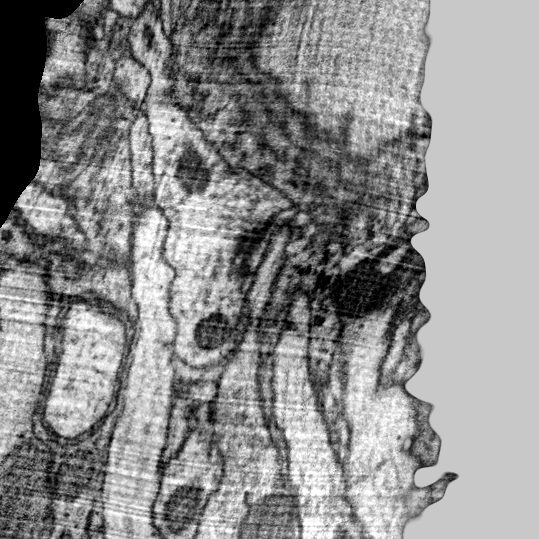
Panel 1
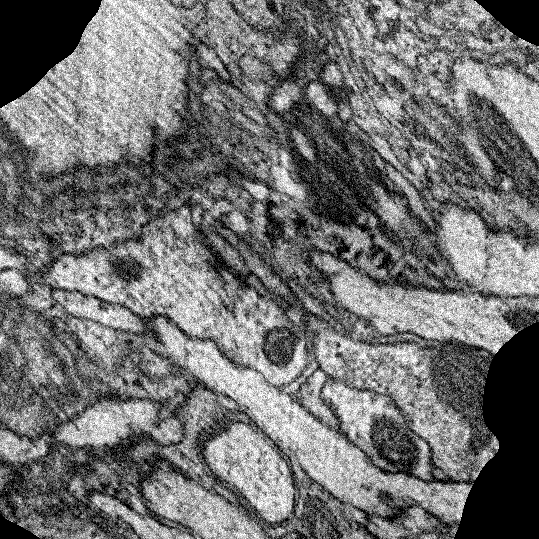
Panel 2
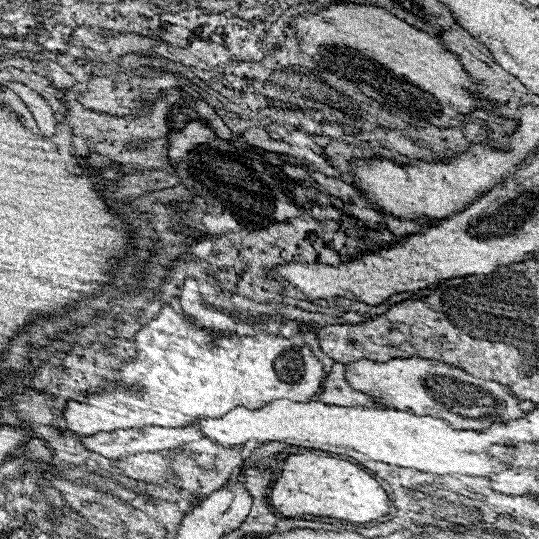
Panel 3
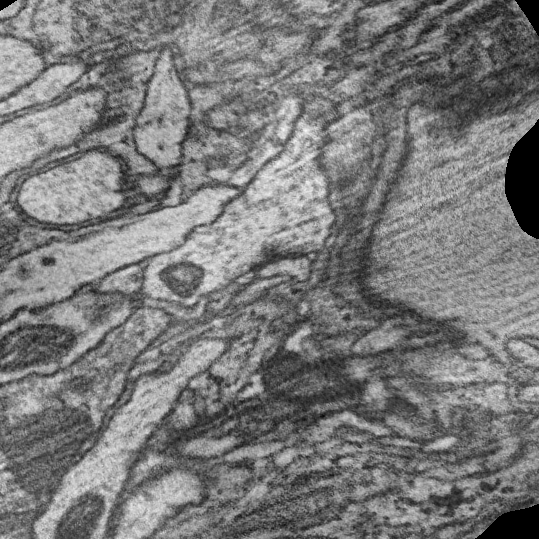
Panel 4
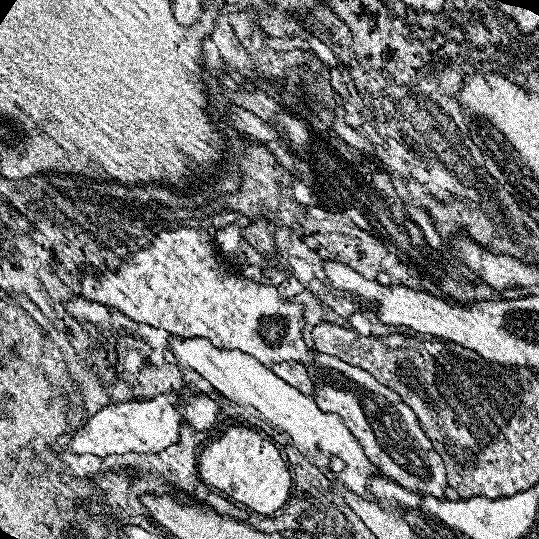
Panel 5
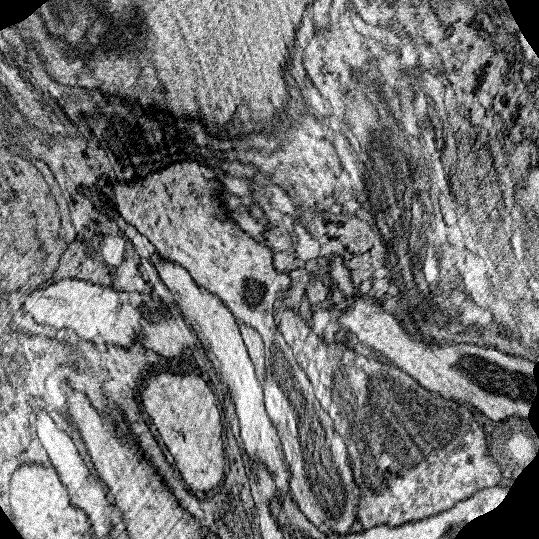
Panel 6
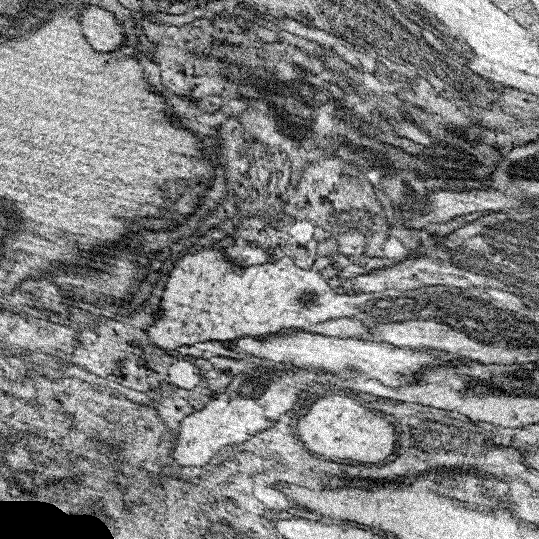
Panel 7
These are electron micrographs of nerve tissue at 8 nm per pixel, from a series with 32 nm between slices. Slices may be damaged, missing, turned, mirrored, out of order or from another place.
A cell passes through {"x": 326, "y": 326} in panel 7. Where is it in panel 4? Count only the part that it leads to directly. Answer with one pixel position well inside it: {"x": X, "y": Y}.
{"x": 127, "y": 280}

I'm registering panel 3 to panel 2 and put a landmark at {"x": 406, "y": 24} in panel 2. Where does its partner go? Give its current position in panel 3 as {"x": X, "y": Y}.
{"x": 231, "y": 22}

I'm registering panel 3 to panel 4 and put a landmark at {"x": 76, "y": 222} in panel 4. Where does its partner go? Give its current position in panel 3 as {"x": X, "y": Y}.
{"x": 340, "y": 461}

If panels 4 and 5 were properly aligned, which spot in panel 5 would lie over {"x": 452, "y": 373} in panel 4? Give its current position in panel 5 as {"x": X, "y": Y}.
{"x": 240, "y": 60}

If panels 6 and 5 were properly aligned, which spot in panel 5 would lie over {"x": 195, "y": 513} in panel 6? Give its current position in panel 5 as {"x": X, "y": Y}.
{"x": 277, "y": 531}

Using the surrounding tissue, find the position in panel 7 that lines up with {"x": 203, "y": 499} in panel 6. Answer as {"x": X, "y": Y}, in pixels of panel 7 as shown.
{"x": 397, "y": 456}

